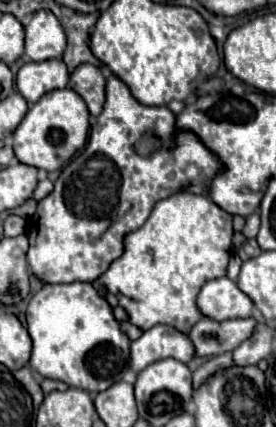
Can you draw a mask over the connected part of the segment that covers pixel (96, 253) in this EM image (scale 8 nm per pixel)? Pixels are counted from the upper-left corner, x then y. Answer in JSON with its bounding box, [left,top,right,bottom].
[28,76,226,284]

